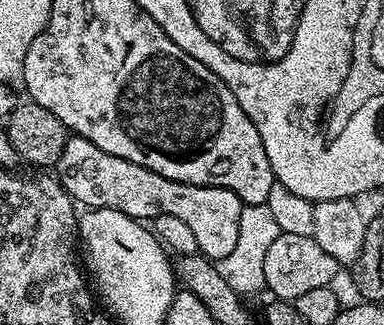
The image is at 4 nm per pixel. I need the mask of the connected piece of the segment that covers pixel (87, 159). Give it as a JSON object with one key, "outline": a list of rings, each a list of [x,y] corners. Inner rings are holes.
{"outline":[[[72,135],[65,142],[65,150],[61,150],[57,179],[76,205],[87,210],[121,210],[140,222],[154,221],[161,214],[173,214],[173,218],[181,218],[181,222],[186,222],[189,230],[193,230],[199,252],[209,260],[225,258],[237,245],[244,202],[237,198],[237,194],[233,194],[233,190],[225,190],[221,186],[186,184],[153,174],[153,170],[145,170],[145,166],[137,166],[137,162],[117,158],[76,135]]]}

